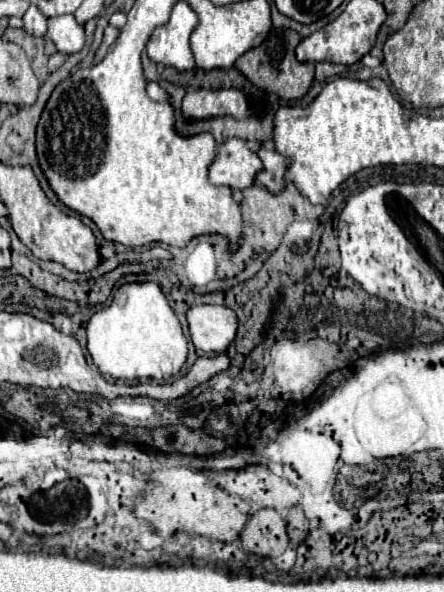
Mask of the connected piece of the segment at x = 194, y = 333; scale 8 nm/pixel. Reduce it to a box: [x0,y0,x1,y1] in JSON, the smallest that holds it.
[187,305,237,353]

